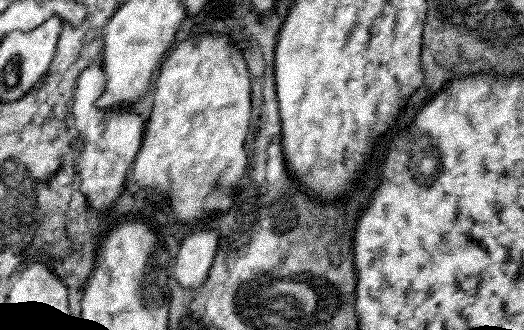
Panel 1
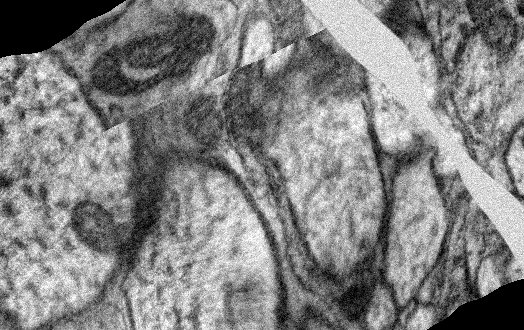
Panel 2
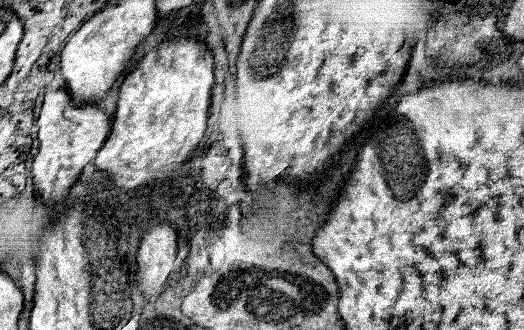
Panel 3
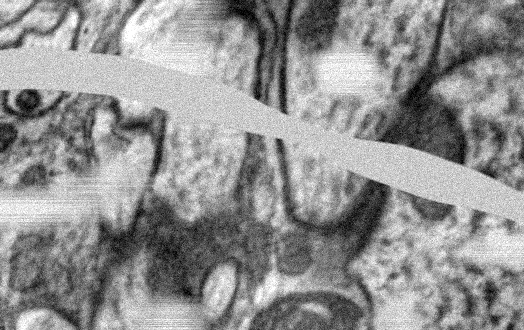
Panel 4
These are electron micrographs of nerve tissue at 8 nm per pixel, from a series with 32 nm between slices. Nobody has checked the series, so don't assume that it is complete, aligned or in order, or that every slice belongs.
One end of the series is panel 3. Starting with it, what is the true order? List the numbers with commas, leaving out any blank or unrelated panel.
3, 4, 2, 1

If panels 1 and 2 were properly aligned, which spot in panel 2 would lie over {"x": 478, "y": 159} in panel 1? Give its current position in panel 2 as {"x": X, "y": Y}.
{"x": 47, "y": 244}

